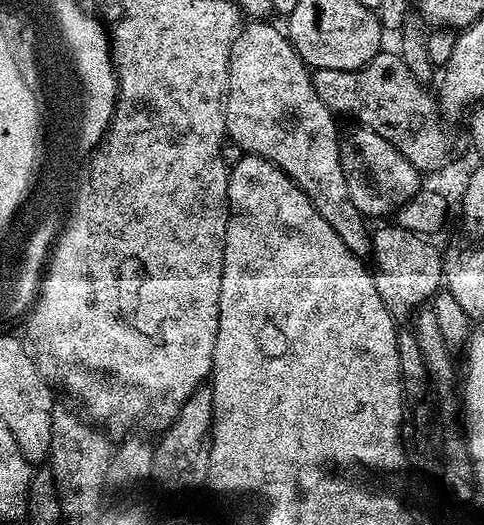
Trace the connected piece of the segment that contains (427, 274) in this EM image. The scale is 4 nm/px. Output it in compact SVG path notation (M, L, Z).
M391 223L384 229L375 229L373 233L374 240L377 242L377 248L373 253L373 276L375 279L375 286L377 291L383 295L383 302L385 307L391 310L396 318L402 319L407 313L407 308L410 305L419 307L424 304L423 301L432 296L440 288L441 282L445 277L445 257L435 245L430 245L430 240L424 239L418 233L410 233L405 231L398 223Z

